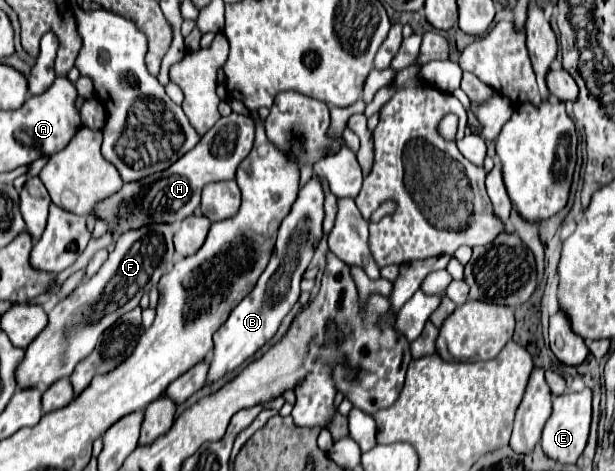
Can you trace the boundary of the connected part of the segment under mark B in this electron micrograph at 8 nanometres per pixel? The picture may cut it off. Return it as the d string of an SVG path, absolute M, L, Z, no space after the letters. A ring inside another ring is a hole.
M313 175L299 191L297 201L291 207L291 213L283 219L275 243L275 251L271 255L271 261L267 269L261 273L257 285L249 295L243 297L243 301L231 311L229 319L219 327L215 333L215 349L211 353L211 367L207 375L207 383L221 379L227 371L237 369L243 361L251 359L257 349L261 349L279 329L283 317L291 311L295 301L299 299L299 283L303 279L303 273L307 271L315 245L323 239L323 209L325 191L323 183L317 175Z

